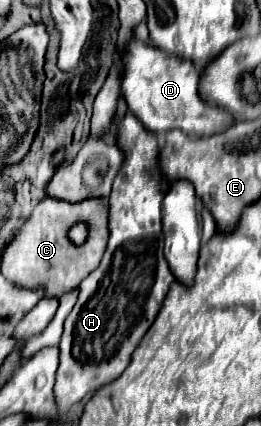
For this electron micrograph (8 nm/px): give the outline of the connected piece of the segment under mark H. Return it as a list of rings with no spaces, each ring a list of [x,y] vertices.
[[[126,112],[118,122],[116,144],[124,154],[124,162],[110,194],[108,244],[100,266],[80,284],[78,300],[64,322],[60,340],[60,366],[54,386],[60,410],[80,402],[126,370],[132,352],[152,326],[174,282],[162,254],[164,236],[160,204],[164,198],[164,184],[156,178],[156,134],[148,132],[134,114]]]

